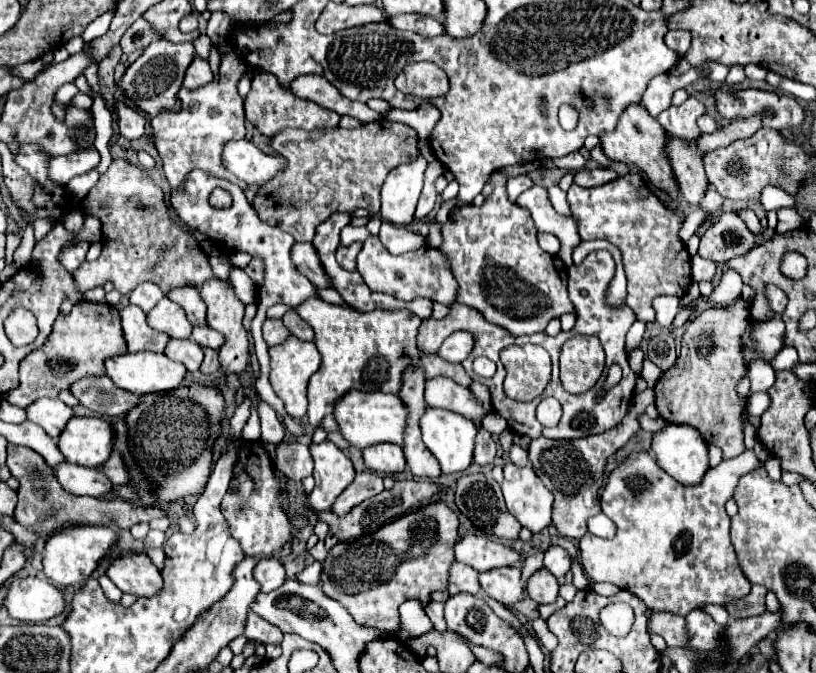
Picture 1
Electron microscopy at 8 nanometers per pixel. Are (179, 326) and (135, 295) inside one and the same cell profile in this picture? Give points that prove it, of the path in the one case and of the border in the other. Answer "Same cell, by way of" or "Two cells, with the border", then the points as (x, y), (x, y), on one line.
Two cells, with the border (147, 313), (150, 312), (150, 310), (152, 310), (152, 308), (164, 297)

